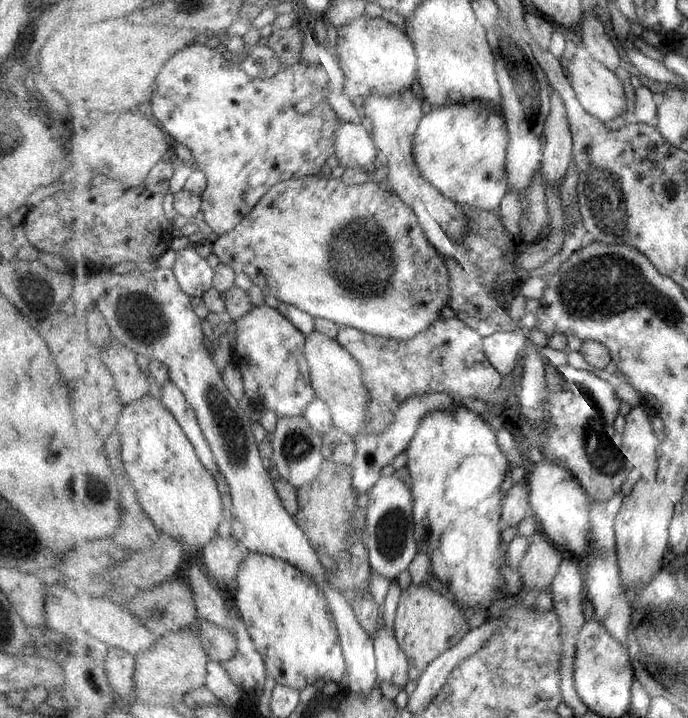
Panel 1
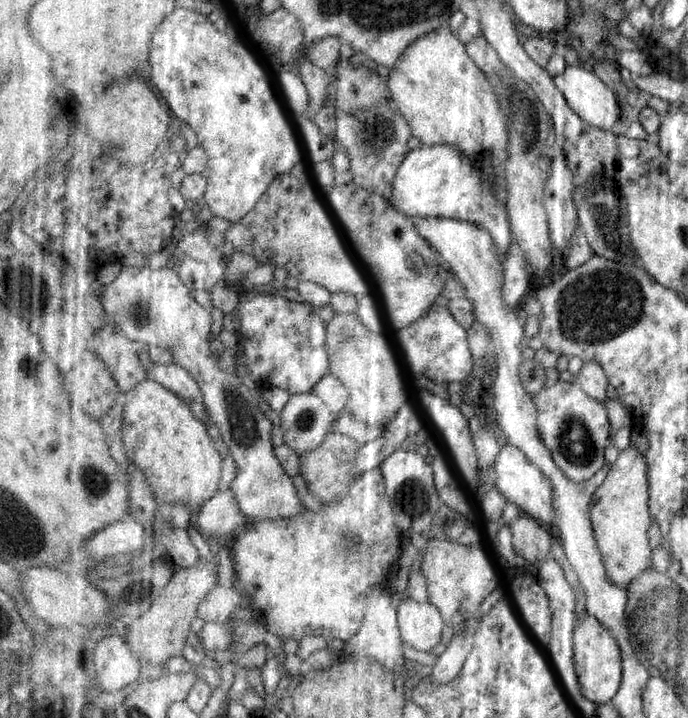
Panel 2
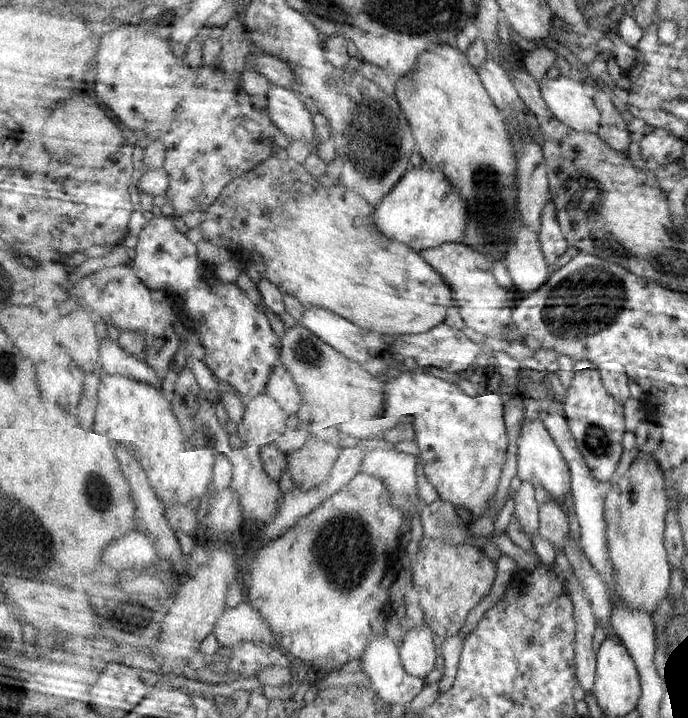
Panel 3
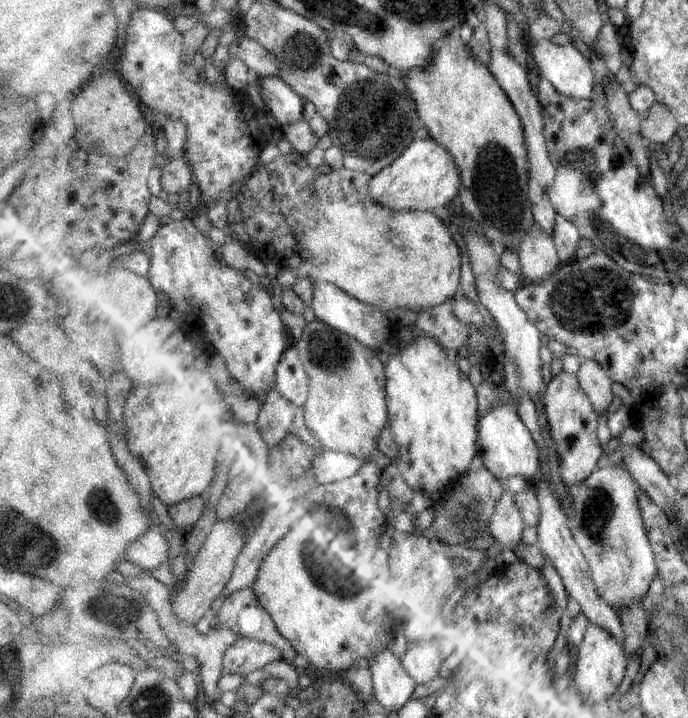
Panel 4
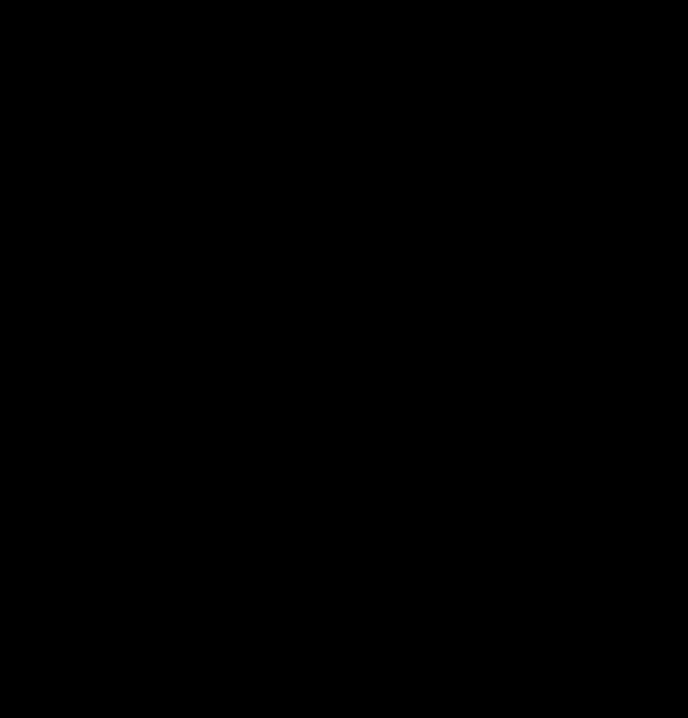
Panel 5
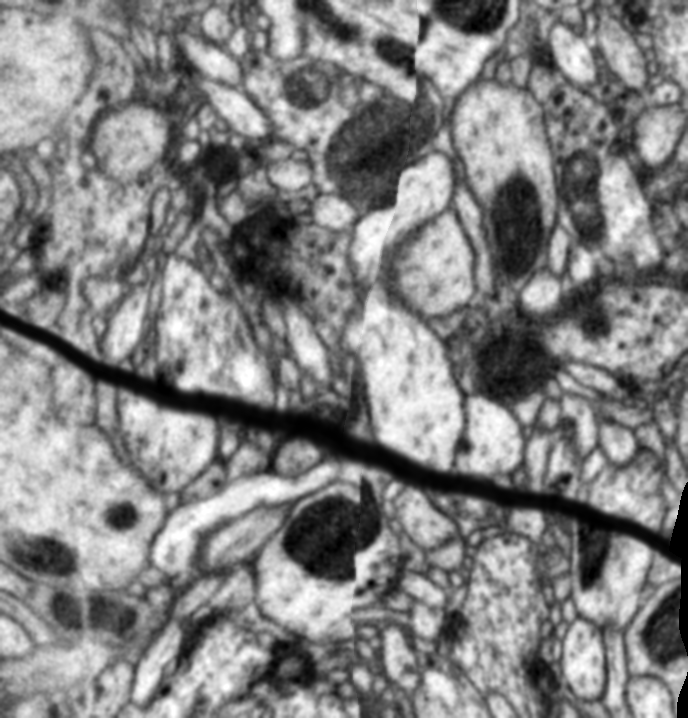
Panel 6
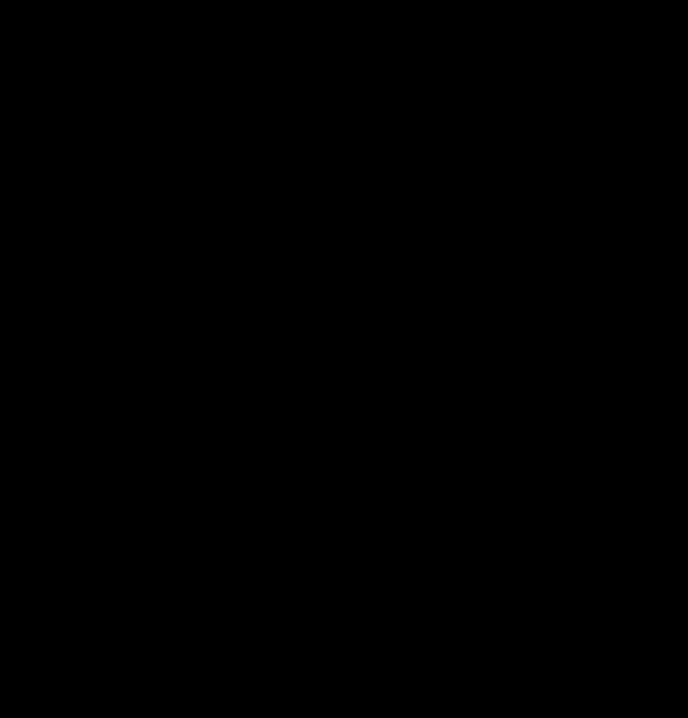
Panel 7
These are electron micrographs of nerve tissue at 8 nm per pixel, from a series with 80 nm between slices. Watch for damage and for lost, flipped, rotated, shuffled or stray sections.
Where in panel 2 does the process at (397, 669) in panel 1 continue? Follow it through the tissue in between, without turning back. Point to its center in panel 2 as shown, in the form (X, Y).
(422, 626)

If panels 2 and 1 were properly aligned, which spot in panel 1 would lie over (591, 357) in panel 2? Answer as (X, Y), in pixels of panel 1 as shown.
(591, 342)

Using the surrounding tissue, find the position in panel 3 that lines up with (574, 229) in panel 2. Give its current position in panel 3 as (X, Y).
(562, 234)

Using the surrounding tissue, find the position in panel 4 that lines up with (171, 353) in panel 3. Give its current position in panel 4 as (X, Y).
(185, 361)

